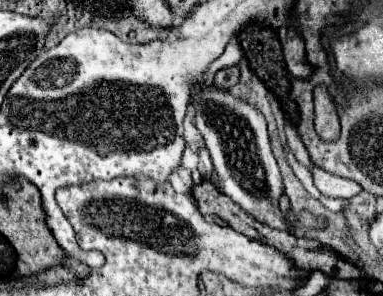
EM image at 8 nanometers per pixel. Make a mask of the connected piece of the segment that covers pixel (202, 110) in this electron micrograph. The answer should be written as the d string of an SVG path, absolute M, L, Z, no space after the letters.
M194 83L192 105L196 109L194 125L202 133L206 149L210 151L222 193L230 195L234 203L238 203L248 215L252 215L260 223L274 229L284 229L284 221L276 213L276 205L284 193L284 187L276 159L270 149L264 115L252 105L240 99L232 99L230 93L218 91L212 83L202 87Z

